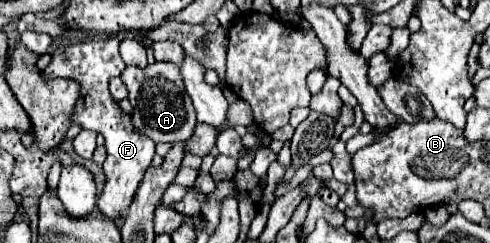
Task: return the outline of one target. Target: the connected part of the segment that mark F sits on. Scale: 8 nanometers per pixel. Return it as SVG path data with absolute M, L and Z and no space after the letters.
M117 36L55 46L55 50L51 52L51 62L43 70L45 80L67 78L67 80L75 80L81 86L79 100L71 114L71 124L77 124L87 130L95 130L105 138L105 146L107 146L107 160L103 164L105 188L97 200L97 206L105 216L113 218L115 222L119 220L119 214L123 214L129 208L131 198L134 197L147 166L155 156L155 142L133 128L131 114L123 112L109 92L109 80L115 76L121 76L123 70L125 70L125 64L119 56Z

